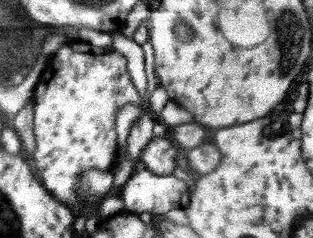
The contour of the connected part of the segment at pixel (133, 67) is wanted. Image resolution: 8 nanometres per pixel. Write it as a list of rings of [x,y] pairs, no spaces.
[[[120,29],[112,31],[110,35],[112,36],[113,48],[126,58],[126,67],[135,89],[141,97],[146,98],[148,96],[148,86],[147,76],[145,75],[145,57],[141,45],[133,39],[127,38]]]

